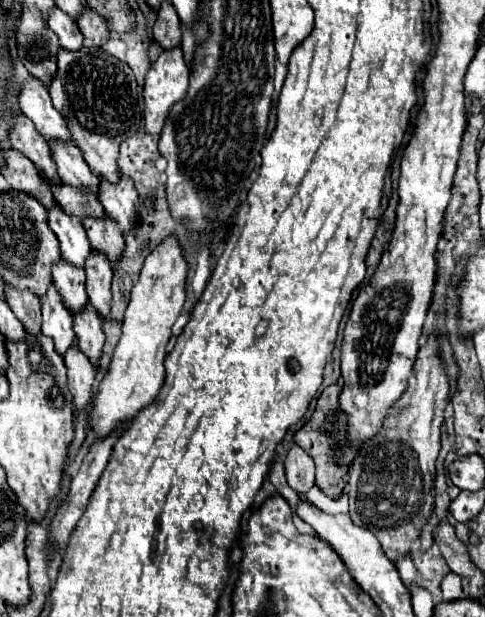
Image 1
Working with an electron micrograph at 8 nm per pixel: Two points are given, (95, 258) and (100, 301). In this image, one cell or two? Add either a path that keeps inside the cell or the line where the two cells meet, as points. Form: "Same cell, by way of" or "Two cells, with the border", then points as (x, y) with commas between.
Same cell, by way of (106, 277)

